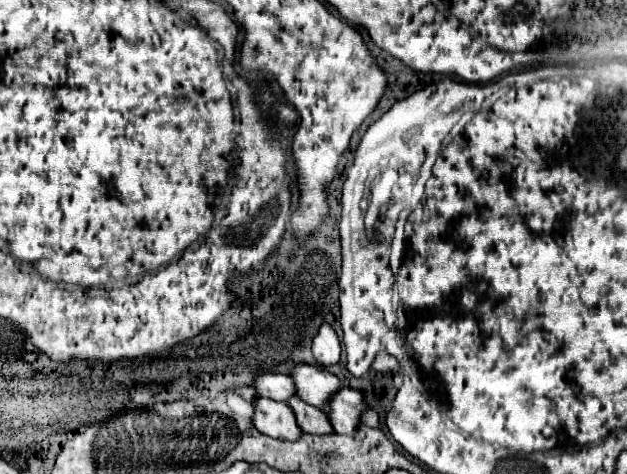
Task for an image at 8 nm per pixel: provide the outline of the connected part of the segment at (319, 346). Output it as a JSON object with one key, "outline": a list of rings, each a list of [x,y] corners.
{"outline":[[[324,321],[324,323],[320,325],[320,329],[318,329],[318,335],[316,335],[314,341],[312,341],[314,359],[316,359],[320,365],[324,365],[324,367],[334,365],[334,363],[338,363],[338,359],[340,359],[340,349],[342,349],[342,347],[340,347],[340,339],[338,339],[334,327],[332,327],[328,321]]]}

